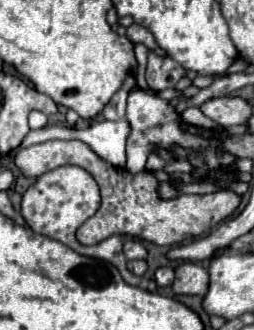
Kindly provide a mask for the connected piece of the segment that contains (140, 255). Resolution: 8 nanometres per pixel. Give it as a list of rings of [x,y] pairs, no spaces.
[[[127,240],[123,244],[123,252],[129,260],[145,260],[147,258],[147,250],[139,240]]]

